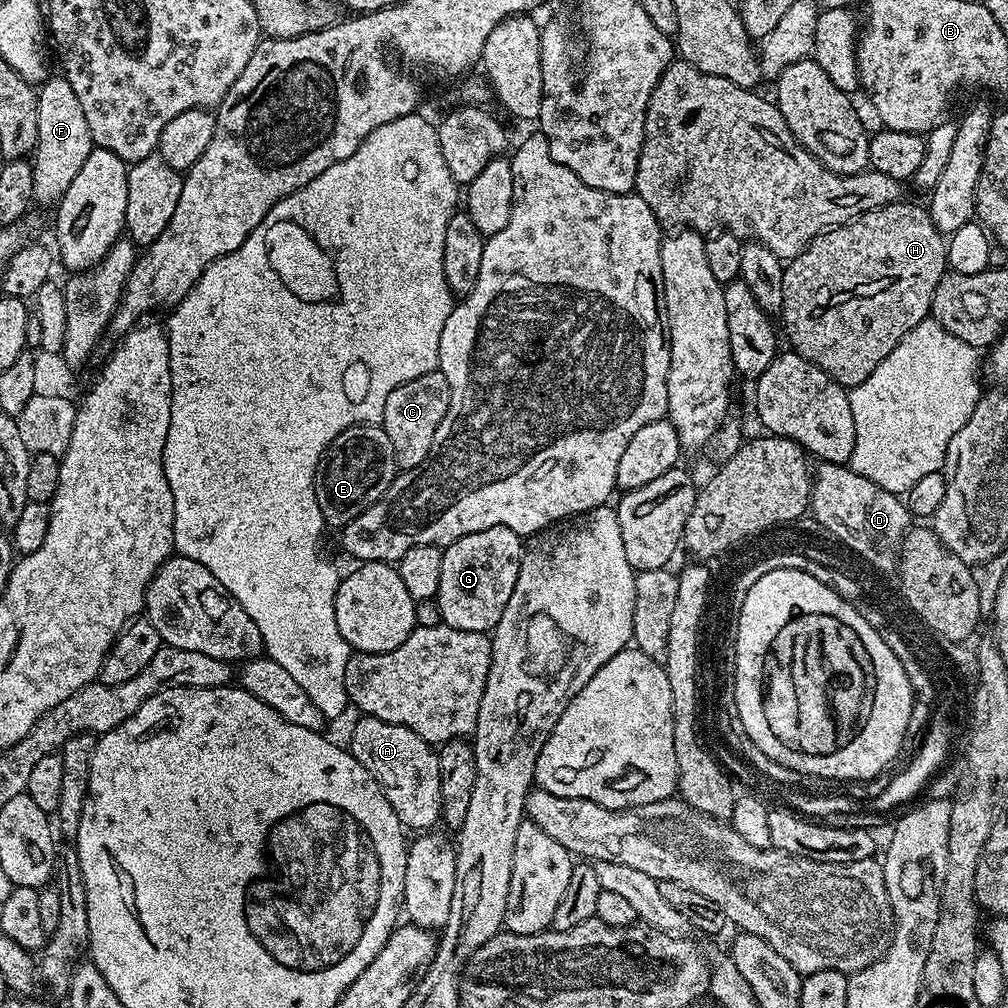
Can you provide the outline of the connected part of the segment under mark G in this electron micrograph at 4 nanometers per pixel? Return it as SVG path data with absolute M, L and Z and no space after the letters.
M490 526L490 530L466 534L466 538L458 538L458 542L447 545L442 551L442 582L438 582L435 599L441 607L443 623L467 632L491 633L498 618L502 618L502 610L506 610L506 602L510 602L510 594L514 594L514 582L518 582L523 553L521 536L506 526Z

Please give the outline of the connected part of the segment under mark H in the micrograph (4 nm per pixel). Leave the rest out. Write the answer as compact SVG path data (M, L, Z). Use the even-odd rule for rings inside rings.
M904 203L887 204L854 218L848 224L829 228L827 232L822 232L813 238L806 246L806 250L802 250L802 254L798 254L784 265L783 335L784 332L788 335L788 340L792 343L789 344L791 351L797 352L802 358L806 358L810 362L814 362L814 366L818 366L823 372L830 374L830 378L834 378L834 382L838 382L846 390L851 390L854 386L866 382L866 378L870 378L870 374L874 374L874 370L878 370L878 366L887 358L890 350L894 350L894 346L898 346L898 342L902 342L902 338L906 338L906 334L910 334L910 330L914 330L914 326L918 326L923 320L929 319L934 290L938 290L938 282L944 277L944 273L949 271L945 233L940 232L938 226L934 226L927 207L923 203Z

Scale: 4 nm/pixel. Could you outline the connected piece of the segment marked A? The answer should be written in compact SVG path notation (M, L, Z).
M367 714L359 718L361 720L352 728L350 751L353 758L366 766L369 774L376 779L405 829L435 829L444 807L437 749L427 744L418 734L414 734L414 730L401 724L382 722Z

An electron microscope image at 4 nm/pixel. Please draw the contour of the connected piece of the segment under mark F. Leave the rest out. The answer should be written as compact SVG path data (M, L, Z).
M63 74L49 75L39 85L38 95L38 142L34 159L31 161L34 174L33 201L37 205L55 205L66 190L70 190L70 182L82 170L86 158L94 147L90 126L86 126L86 114L82 114L82 105L71 88L70 82Z

